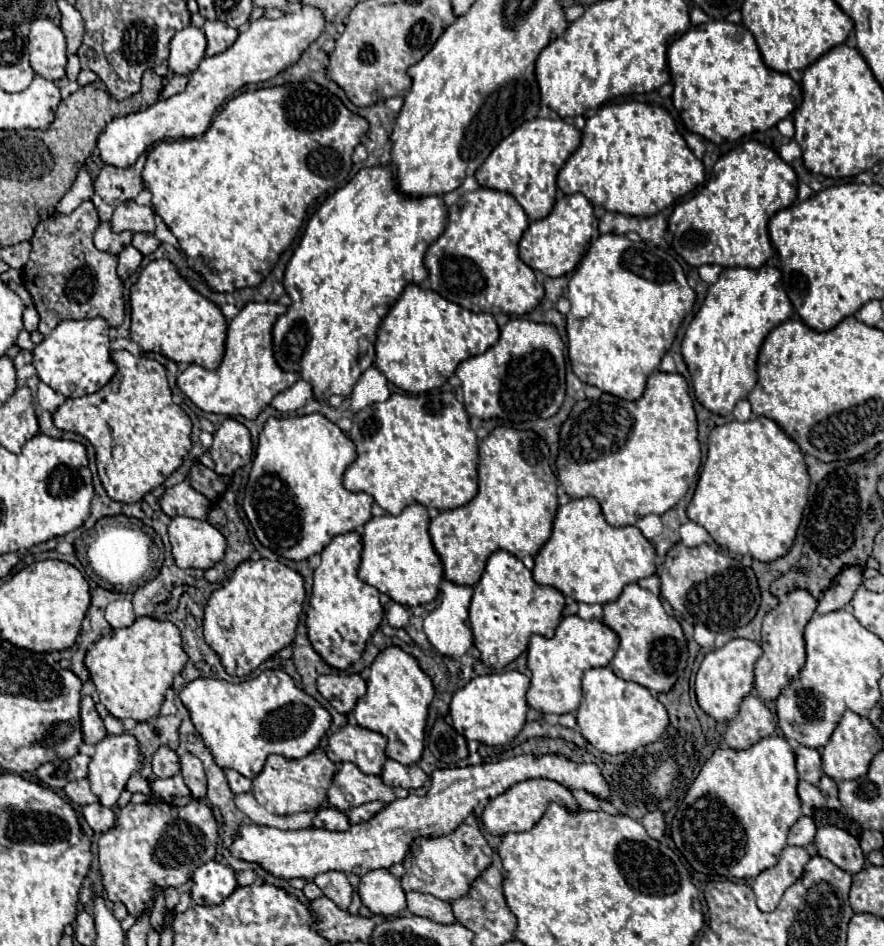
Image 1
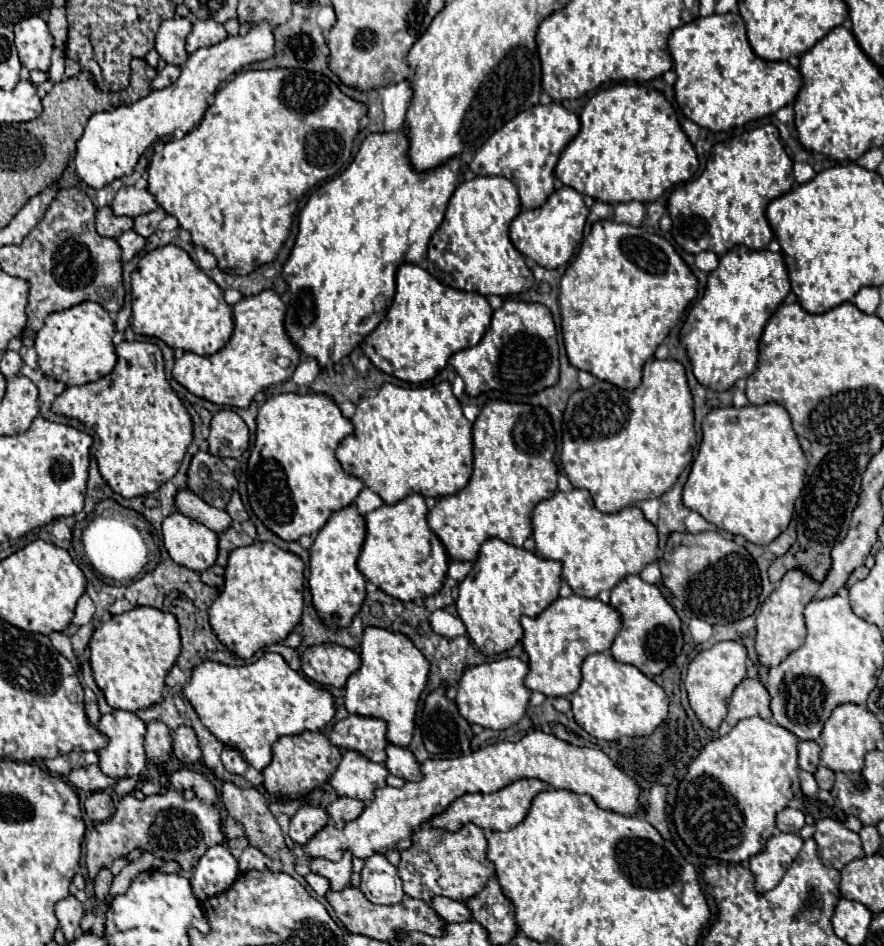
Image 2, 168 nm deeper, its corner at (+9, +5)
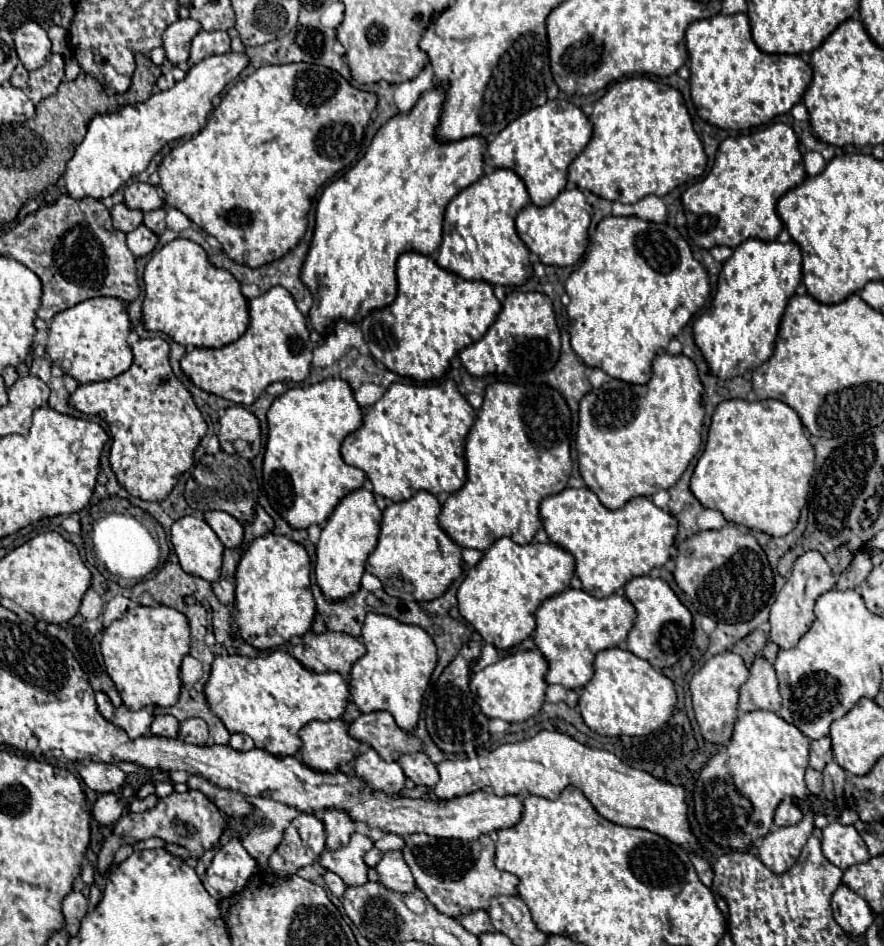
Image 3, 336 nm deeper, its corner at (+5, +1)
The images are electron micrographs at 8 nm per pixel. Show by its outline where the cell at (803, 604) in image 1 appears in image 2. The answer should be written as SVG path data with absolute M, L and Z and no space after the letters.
M792 569L782 577L780 587L776 587L768 595L768 599L764 601L756 617L756 651L762 665L766 667L778 665L782 659L786 659L792 651L796 651L802 645L806 635L804 607L808 605L810 599L814 599L818 589L820 589L820 583L814 581L808 573L800 569Z

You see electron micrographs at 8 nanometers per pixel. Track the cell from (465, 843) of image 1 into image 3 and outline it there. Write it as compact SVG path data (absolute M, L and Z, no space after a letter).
M412 833L404 837L404 861L410 867L416 887L426 893L428 901L444 915L456 917L462 913L486 909L496 895L514 895L518 879L494 867L494 841L482 835L476 841L438 839L426 833Z

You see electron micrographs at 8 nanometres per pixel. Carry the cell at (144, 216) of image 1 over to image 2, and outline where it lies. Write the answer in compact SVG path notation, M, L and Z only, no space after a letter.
M120 187L112 201L112 211L116 215L128 215L138 217L144 213L150 213L158 209L158 203L154 201L154 195L148 189L136 189L136 187Z

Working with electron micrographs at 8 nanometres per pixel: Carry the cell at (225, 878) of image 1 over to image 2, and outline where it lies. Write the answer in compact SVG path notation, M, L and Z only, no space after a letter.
M216 845L200 857L190 883L196 897L204 901L224 893L236 881L238 875L238 859L230 853L226 845Z

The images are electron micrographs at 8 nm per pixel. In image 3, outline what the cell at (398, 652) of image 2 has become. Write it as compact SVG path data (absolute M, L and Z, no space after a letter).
M368 613L362 627L362 643L366 647L366 655L360 657L350 671L352 701L360 713L388 711L404 733L414 733L424 691L438 661L430 635L422 627L404 625L386 615Z

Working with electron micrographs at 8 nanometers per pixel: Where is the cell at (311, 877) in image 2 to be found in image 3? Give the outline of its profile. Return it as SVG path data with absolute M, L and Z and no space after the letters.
M326 873L324 875L324 881L326 881L326 887L332 891L334 897L342 897L346 885L344 885L344 881L336 873Z

